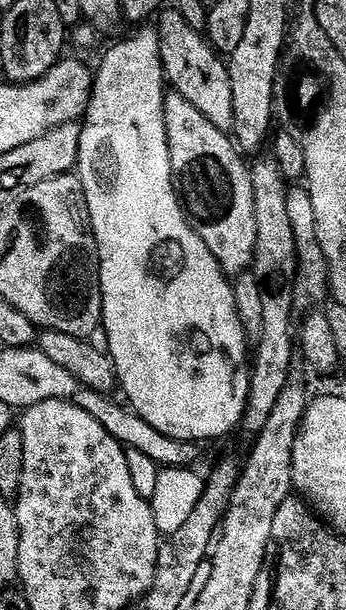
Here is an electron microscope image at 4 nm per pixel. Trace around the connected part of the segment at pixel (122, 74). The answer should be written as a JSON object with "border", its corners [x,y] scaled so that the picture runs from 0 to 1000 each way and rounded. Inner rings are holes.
{"border":[[[399,44],[379,61],[364,61],[355,67],[341,67],[306,89],[295,93],[295,108],[280,108],[272,121],[272,148],[260,157],[260,167],[249,177],[249,190],[234,200],[237,220],[231,221],[231,248],[225,249],[225,267],[220,272],[220,287],[243,300],[243,320],[254,333],[254,352],[260,354],[260,377],[272,382],[272,390],[283,400],[283,449],[289,451],[289,464],[295,466],[295,530],[292,538],[306,539],[306,559],[318,564],[312,570],[312,584],[329,593],[329,605],[341,611],[341,628],[350,643],[364,643],[361,656],[370,659],[373,669],[408,680],[416,689],[439,700],[451,700],[451,707],[474,707],[474,713],[486,713],[497,720],[520,720],[523,723],[558,723],[564,726],[587,726],[584,723],[618,723],[627,716],[653,716],[673,703],[685,705],[699,695],[699,682],[711,672],[717,661],[717,641],[723,639],[723,607],[717,597],[717,572],[711,579],[711,566],[717,567],[717,554],[694,516],[682,510],[682,490],[676,489],[676,470],[668,456],[636,438],[636,431],[624,425],[624,418],[613,418],[613,411],[601,411],[601,398],[590,398],[590,392],[578,392],[578,385],[566,385],[566,379],[549,370],[538,359],[538,351],[526,348],[526,333],[514,326],[514,313],[503,307],[503,289],[497,287],[497,267],[491,266],[491,243],[486,241],[486,215],[474,202],[474,169],[486,151],[486,134],[480,123],[468,116],[468,92],[462,90],[462,64],[457,62],[454,46],[410,48],[422,44]]]}

